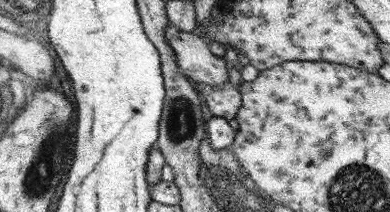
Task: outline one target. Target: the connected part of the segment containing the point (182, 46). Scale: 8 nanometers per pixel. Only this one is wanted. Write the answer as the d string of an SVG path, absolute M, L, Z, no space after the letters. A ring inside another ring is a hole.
M168 22L165 28L165 39L174 51L179 69L187 77L195 80L195 85L202 83L220 85L222 87L224 83L232 82L224 57L214 55L210 51L208 41L196 31L192 33L182 32L180 29L177 29L175 25Z

